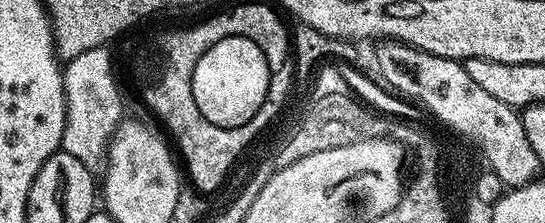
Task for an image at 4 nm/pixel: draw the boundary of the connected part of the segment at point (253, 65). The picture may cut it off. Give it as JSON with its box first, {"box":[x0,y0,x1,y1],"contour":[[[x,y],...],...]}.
{"box":[191,36,270,128],"contour":[[[241,36],[222,38],[222,42],[216,42],[214,46],[210,46],[206,54],[202,54],[202,58],[198,58],[194,66],[191,86],[194,102],[198,104],[201,117],[206,122],[212,122],[214,126],[222,128],[245,126],[246,122],[250,122],[252,118],[259,115],[261,106],[268,99],[270,73],[264,52],[253,38],[242,38]]]}

